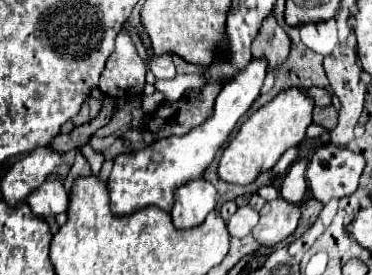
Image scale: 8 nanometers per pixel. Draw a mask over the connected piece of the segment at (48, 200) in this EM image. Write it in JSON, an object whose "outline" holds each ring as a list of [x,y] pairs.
{"outline":[[[48,179],[42,183],[30,197],[28,205],[34,215],[46,219],[46,217],[56,217],[60,213],[68,211],[68,195],[62,187],[62,181]]]}

